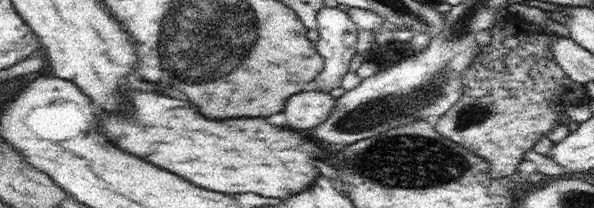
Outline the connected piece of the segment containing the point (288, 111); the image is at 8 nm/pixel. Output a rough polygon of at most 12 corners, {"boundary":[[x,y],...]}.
{"boundary":[[299,92],[283,114],[291,128],[315,128],[335,108],[329,93]]}

